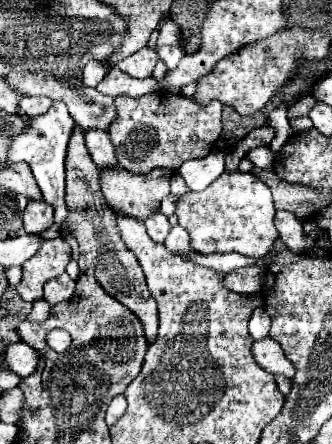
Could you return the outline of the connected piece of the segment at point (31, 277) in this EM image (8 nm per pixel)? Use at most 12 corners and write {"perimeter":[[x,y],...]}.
{"perimeter":[[62,238],[42,240],[22,266],[16,292],[42,298],[44,282],[64,274],[70,248]]}

